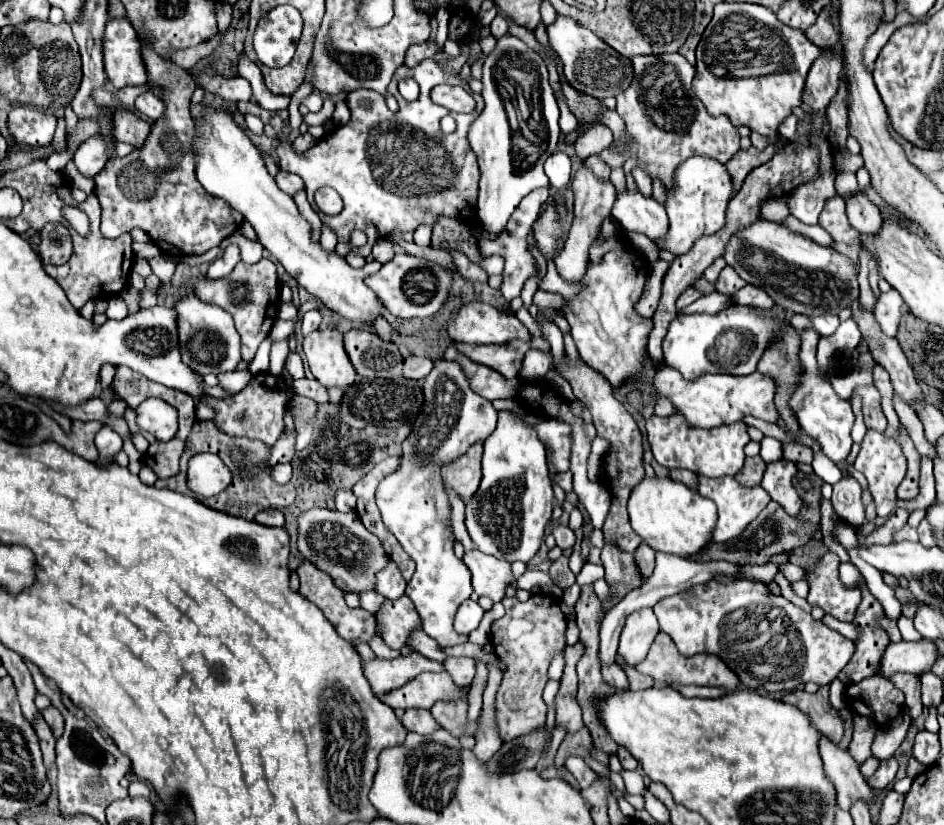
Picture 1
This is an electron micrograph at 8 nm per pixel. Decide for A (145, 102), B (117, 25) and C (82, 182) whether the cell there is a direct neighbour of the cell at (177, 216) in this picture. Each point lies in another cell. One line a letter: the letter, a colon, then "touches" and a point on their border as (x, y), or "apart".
A: touches (165, 109)
B: touches (143, 62)
C: touches (93, 186)

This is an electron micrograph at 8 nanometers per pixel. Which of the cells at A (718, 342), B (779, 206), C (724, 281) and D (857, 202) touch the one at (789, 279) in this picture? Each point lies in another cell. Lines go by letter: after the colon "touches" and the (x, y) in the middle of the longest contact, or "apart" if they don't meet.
A: touches (781, 306)
B: touches (772, 220)
C: touches (737, 273)
D: apart

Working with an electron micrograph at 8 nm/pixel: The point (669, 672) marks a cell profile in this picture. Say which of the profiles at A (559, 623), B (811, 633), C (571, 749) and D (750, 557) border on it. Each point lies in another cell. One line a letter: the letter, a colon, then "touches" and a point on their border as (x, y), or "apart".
A: apart
B: touches (703, 653)
C: apart
D: apart

